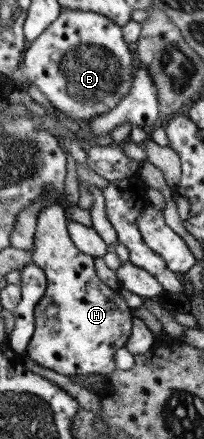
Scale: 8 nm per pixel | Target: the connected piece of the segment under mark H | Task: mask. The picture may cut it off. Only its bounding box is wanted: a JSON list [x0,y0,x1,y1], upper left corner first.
[25,202,133,378]

